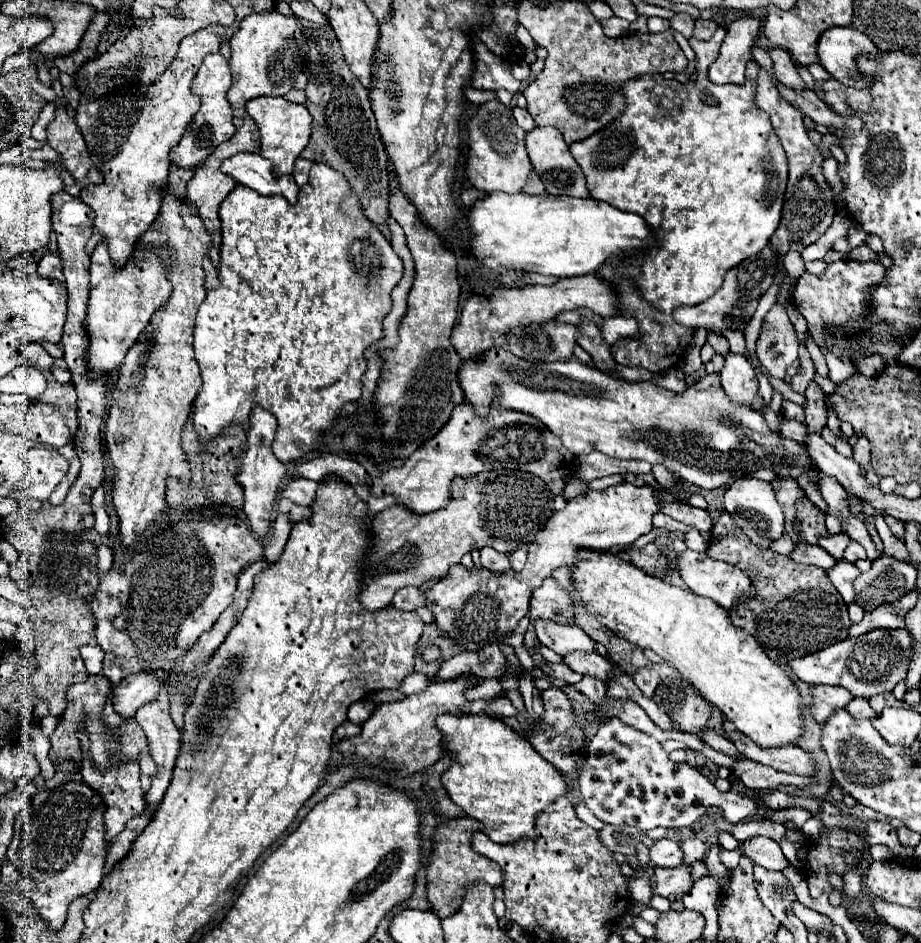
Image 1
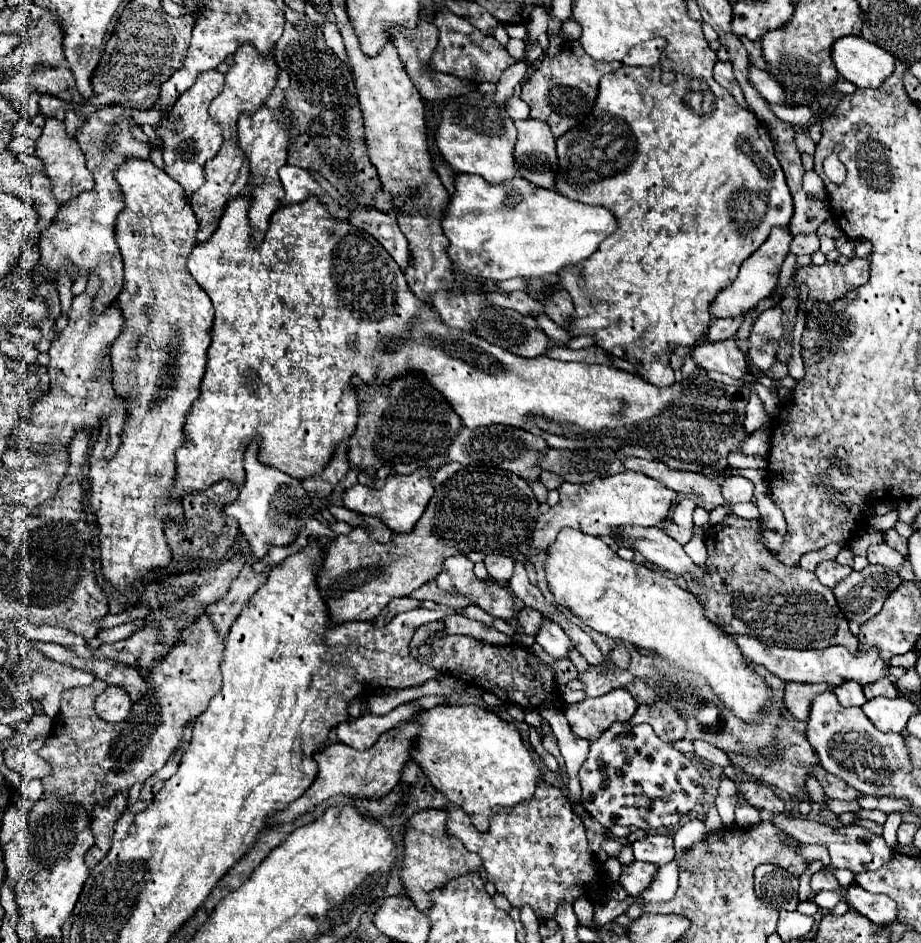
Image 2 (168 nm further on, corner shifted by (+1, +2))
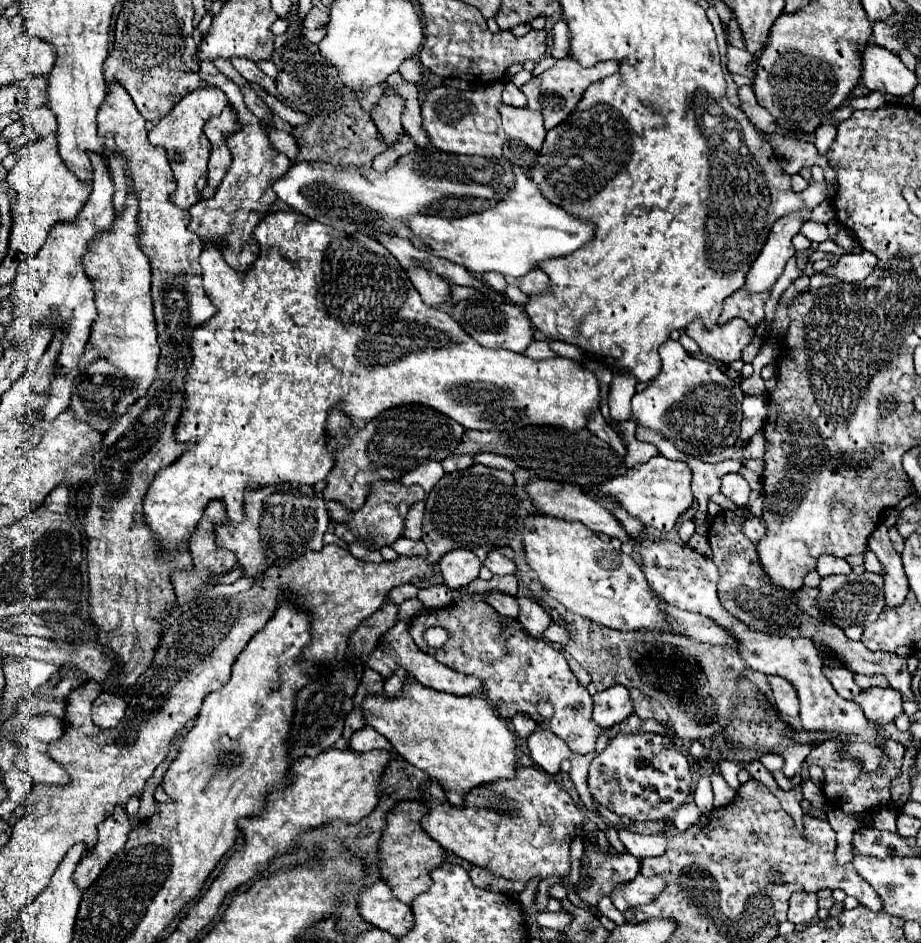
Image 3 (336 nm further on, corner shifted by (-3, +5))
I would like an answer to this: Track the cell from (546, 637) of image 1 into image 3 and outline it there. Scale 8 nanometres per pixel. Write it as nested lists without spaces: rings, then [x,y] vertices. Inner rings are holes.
[[[486,593],[484,597],[500,615],[504,615],[506,619],[518,619],[520,615],[520,607],[518,607],[518,599],[514,595],[506,595],[506,593]]]

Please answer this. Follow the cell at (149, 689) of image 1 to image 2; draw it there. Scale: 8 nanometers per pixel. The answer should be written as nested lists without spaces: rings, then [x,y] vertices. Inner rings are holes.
[[[106,688],[96,698],[94,710],[106,722],[122,722],[128,718],[128,714],[132,710],[132,700],[128,698],[128,694],[124,694],[124,690]]]

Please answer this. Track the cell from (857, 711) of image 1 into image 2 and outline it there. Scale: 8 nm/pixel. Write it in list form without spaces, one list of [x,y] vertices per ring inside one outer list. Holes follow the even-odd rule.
[[[852,680],[842,682],[840,686],[836,686],[834,694],[842,702],[842,706],[862,706],[866,702],[866,696],[862,694],[862,686],[852,682]]]

